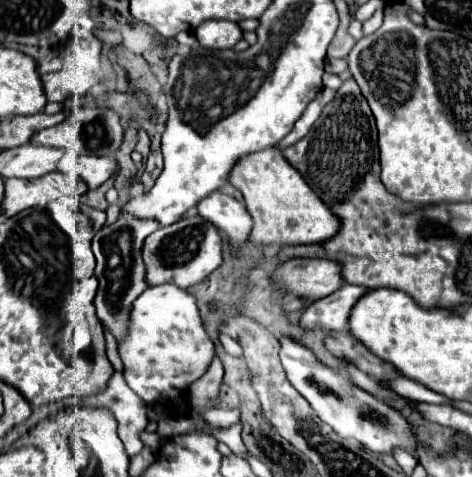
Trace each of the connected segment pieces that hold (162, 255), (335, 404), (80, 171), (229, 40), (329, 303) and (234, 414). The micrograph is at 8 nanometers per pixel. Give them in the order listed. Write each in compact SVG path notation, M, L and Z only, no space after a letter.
M200 215L194 217L186 217L176 221L170 227L160 227L158 231L154 231L148 239L146 239L146 249L142 249L142 257L146 261L146 275L150 277L150 285L160 285L160 283L174 283L182 289L188 289L190 285L200 283L202 279L206 279L214 269L218 269L222 265L222 235L220 231L206 221Z
M282 337L280 343L282 343L280 359L286 369L288 381L312 405L316 415L324 423L328 423L334 429L334 433L338 433L338 437L354 439L362 447L366 447L374 453L392 455L394 449L404 449L414 459L418 459L418 449L424 447L428 455L438 457L438 453L430 445L426 445L424 441L418 439L418 435L414 433L414 425L408 423L408 419L402 415L402 411L398 411L396 407L388 405L382 399L376 399L368 391L356 387L344 373L322 365L314 357L314 353L310 349L306 349L304 345L300 345L288 337Z
M96 155L78 157L78 163L74 167L74 173L80 175L90 189L96 189L104 181L108 181L114 171L118 171L116 161L112 161L108 157L96 157Z
M210 19L196 27L196 39L206 49L232 49L242 39L242 29L234 21Z
M342 283L338 291L310 303L304 309L300 317L302 329L306 331L322 329L322 331L332 331L332 333L346 331L350 309L354 307L354 301L358 301L362 293L366 293L366 287Z
M212 409L208 413L204 413L204 419L212 425L220 425L220 427L226 427L226 425L232 425L236 421L240 421L240 410L234 409L234 411L226 411L226 409Z

